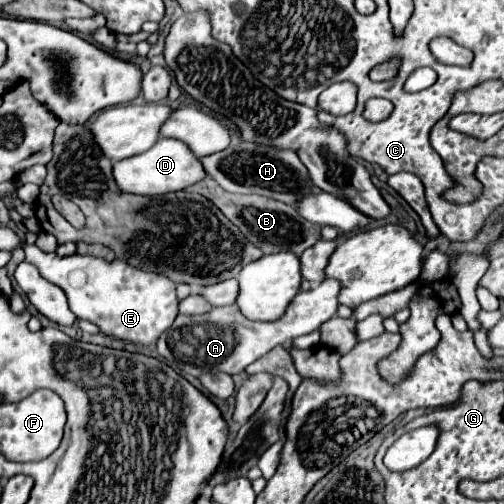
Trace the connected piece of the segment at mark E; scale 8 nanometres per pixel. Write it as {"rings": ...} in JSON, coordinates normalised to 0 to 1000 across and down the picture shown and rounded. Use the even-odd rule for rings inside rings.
{"rings":[[[46,488],[50,516],[69,524],[97,560],[113,563],[137,595],[141,619],[157,635],[177,635],[200,651],[204,663],[268,683],[308,683],[308,675],[337,651],[351,623],[347,560],[319,544],[296,544],[256,528],[252,520],[208,520],[188,508],[113,508],[77,496],[73,488]]]}

